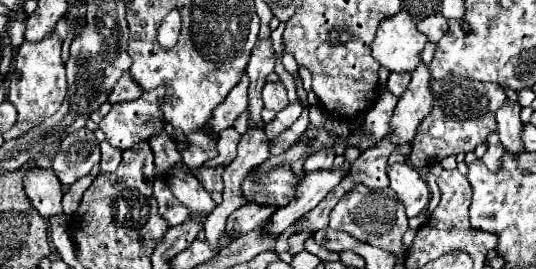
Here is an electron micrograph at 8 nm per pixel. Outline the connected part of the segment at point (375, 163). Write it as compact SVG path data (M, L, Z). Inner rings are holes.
M387 137L377 141L377 147L369 149L369 151L363 151L359 155L359 159L351 165L351 171L347 175L349 187L365 185L365 187L369 187L373 191L385 189L389 185L385 167L387 167L387 157L389 157L391 151L401 151L403 155L409 155L411 147L409 145L395 147Z

